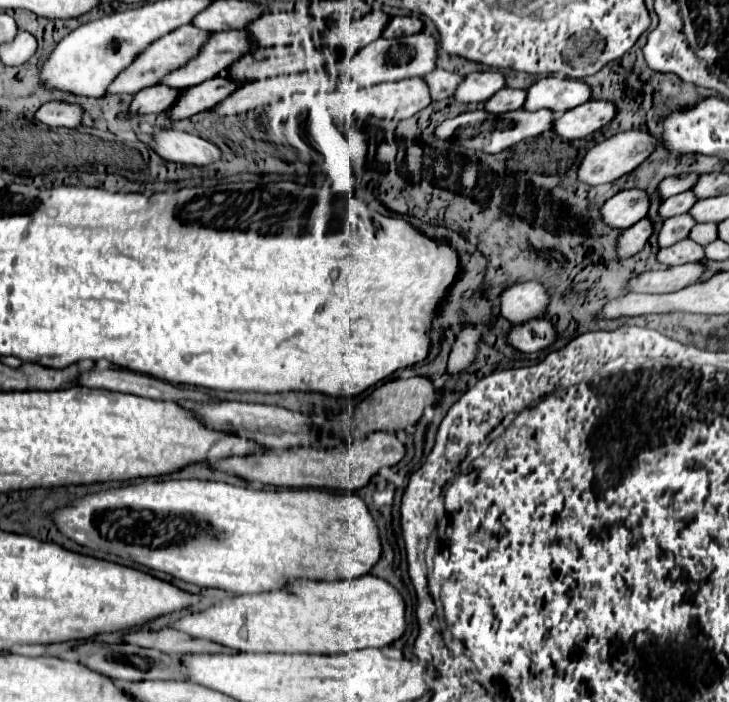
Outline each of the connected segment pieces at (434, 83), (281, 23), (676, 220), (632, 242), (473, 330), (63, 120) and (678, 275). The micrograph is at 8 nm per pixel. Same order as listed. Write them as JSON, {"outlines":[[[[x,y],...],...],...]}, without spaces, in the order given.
{"outlines":[[[[437,68],[437,72],[431,72],[431,76],[423,76],[427,84],[431,84],[431,98],[433,100],[445,100],[455,96],[455,90],[459,88],[463,76],[455,72],[447,72]]],[[[269,12],[247,28],[257,46],[289,44],[289,12]]],[[[681,214],[681,216],[667,218],[663,222],[661,230],[659,230],[659,246],[665,248],[665,246],[677,244],[679,240],[685,240],[695,224],[697,224],[695,218],[689,216],[689,214]]],[[[641,218],[637,224],[633,224],[621,234],[617,242],[617,256],[629,258],[637,254],[645,246],[645,242],[651,238],[651,234],[653,234],[653,222],[649,218]]],[[[465,326],[461,330],[461,334],[457,336],[453,350],[449,354],[449,372],[451,374],[461,374],[475,362],[481,336],[483,336],[481,326]]],[[[51,100],[43,104],[35,118],[47,126],[65,126],[65,128],[77,128],[83,118],[83,108],[79,104],[69,104],[61,100]]],[[[693,262],[683,266],[673,266],[659,272],[645,272],[637,278],[631,278],[631,292],[675,292],[689,284],[697,284],[705,272],[705,264]]]]}

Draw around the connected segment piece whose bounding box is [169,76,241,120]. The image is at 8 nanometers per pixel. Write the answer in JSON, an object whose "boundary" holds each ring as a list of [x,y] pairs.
{"boundary":[[[217,76],[217,78],[205,80],[199,86],[191,86],[181,94],[177,104],[169,110],[171,118],[181,120],[197,112],[211,110],[215,108],[215,104],[229,98],[237,88],[241,88],[241,84],[237,84],[237,80],[231,80],[229,76]]]}

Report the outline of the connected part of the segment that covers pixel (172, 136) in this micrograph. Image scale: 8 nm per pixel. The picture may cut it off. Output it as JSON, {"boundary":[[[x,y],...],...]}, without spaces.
{"boundary":[[[153,130],[153,150],[157,156],[177,164],[203,166],[211,160],[219,160],[219,148],[215,144],[187,132],[177,130]]]}

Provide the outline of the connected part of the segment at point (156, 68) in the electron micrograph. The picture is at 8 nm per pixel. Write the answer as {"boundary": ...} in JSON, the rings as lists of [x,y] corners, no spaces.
{"boundary":[[[187,24],[187,26],[181,26],[181,28],[173,30],[171,34],[155,40],[155,44],[151,44],[143,54],[139,54],[139,58],[135,58],[135,62],[127,70],[123,70],[115,78],[115,82],[111,82],[107,92],[111,92],[111,94],[121,94],[121,92],[137,94],[143,88],[159,84],[167,74],[171,74],[171,72],[183,68],[187,62],[191,62],[201,52],[201,48],[207,44],[207,40],[211,36],[213,36],[213,32],[201,30],[201,28],[193,26],[193,24]]]}

